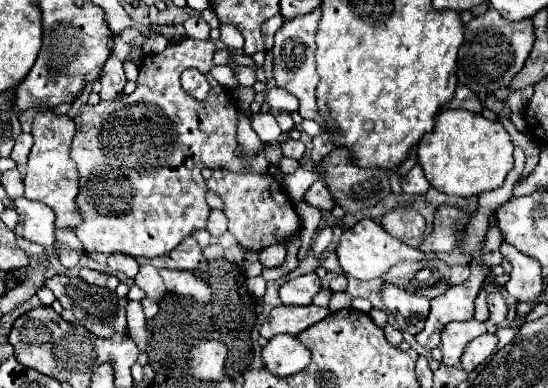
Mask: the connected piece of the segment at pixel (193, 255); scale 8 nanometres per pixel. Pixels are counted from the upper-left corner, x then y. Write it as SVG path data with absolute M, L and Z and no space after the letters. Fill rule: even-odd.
M186 236L174 250L170 250L166 256L147 259L137 258L140 265L151 264L157 269L174 268L174 270L204 270L208 268L208 260L204 258L198 242L194 242L192 236ZM142 259L142 260L141 260Z

